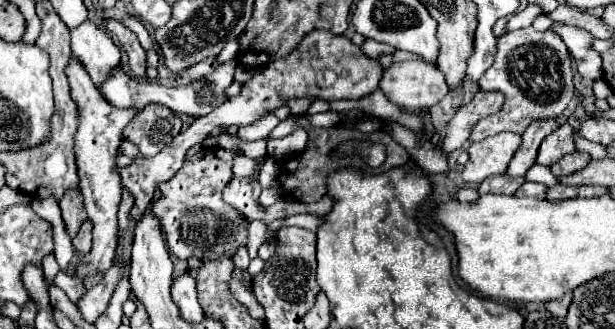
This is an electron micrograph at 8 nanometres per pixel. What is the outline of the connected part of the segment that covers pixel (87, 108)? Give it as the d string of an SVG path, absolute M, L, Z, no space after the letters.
M69 63L67 67L69 75L69 85L71 85L71 95L75 103L79 105L79 131L75 137L75 155L77 155L77 167L79 167L79 177L81 177L81 193L85 201L85 209L89 219L93 221L93 247L91 251L75 265L77 277L81 277L81 267L85 275L85 265L105 265L113 263L115 255L115 245L117 245L117 203L121 201L121 177L117 173L115 165L115 155L117 147L121 143L121 133L125 125L137 115L135 107L129 109L117 109L113 107L99 89L93 87L93 81L77 63Z

